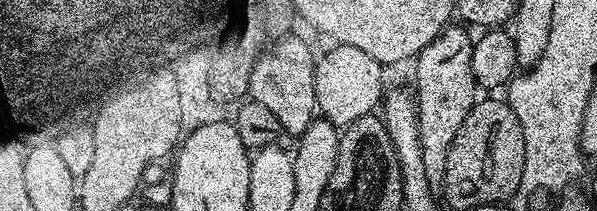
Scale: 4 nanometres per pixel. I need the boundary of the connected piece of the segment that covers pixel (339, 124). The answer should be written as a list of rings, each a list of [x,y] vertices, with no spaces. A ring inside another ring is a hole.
[[[338,43],[334,52],[319,56],[316,72],[315,106],[318,115],[340,130],[357,122],[357,118],[372,115],[384,99],[384,65],[365,54],[365,50],[357,50],[357,46]]]

